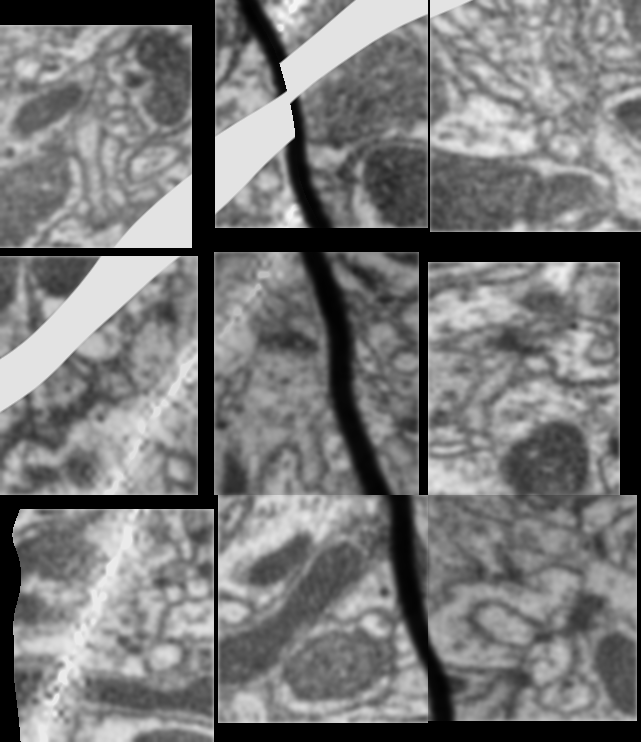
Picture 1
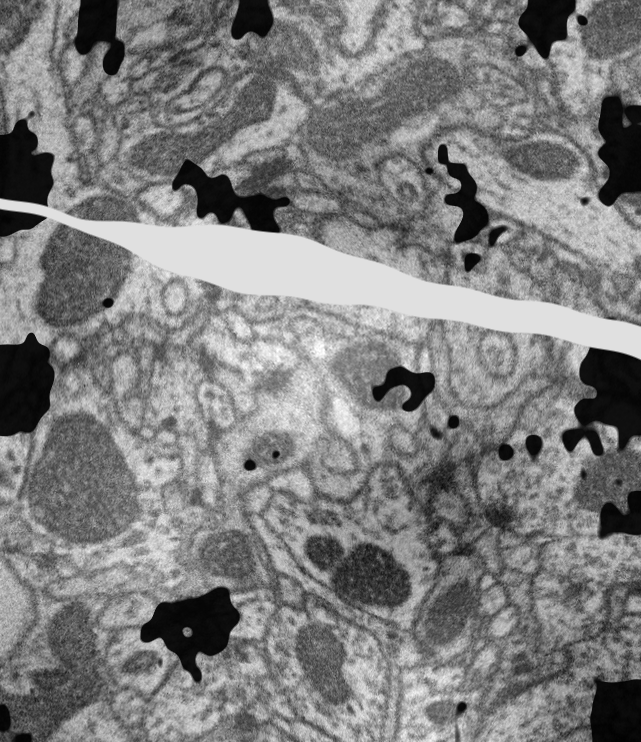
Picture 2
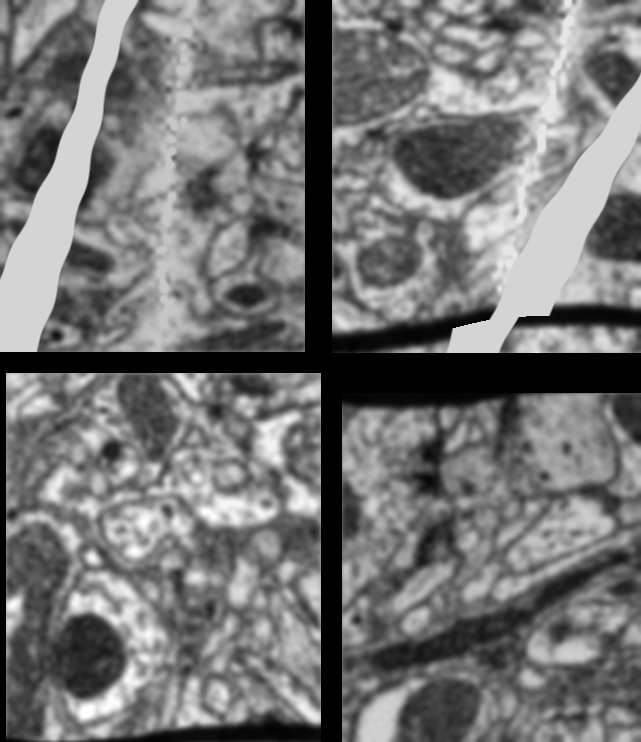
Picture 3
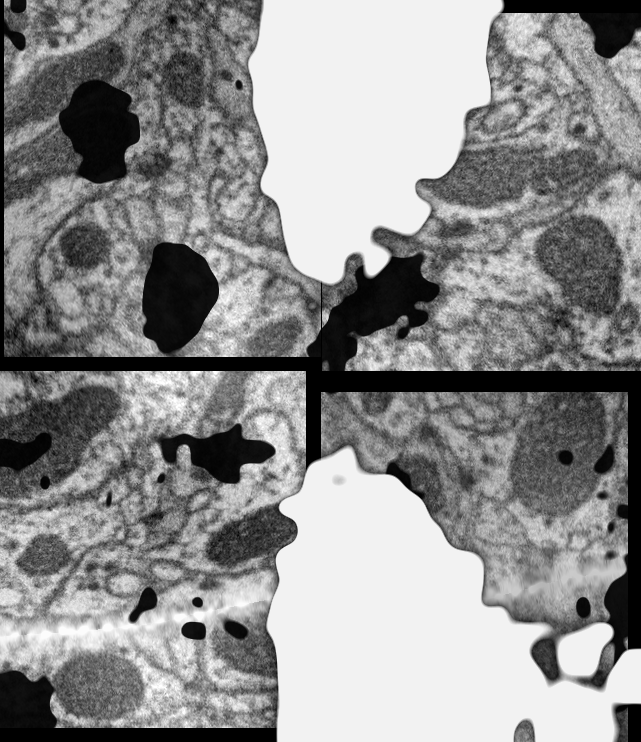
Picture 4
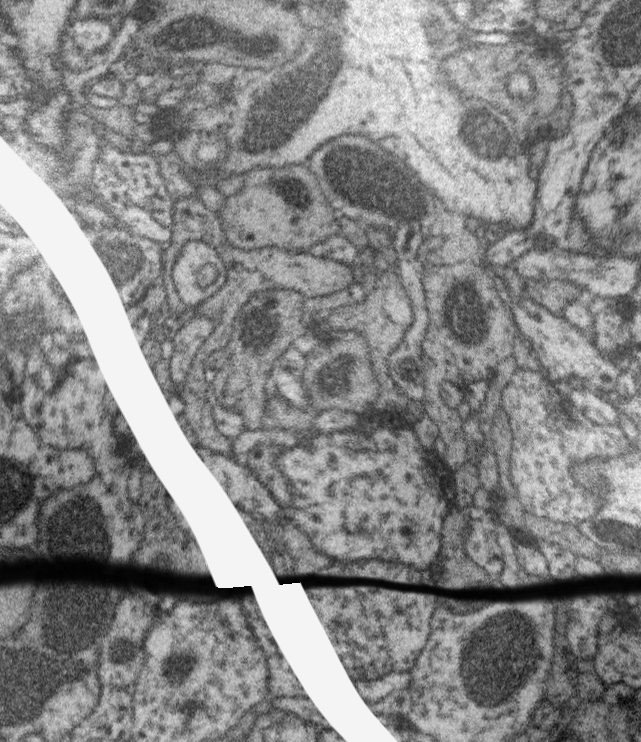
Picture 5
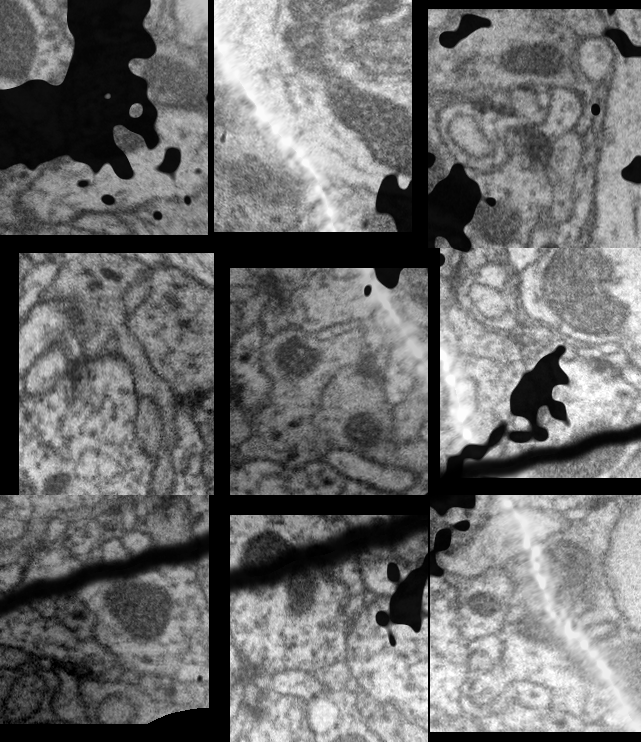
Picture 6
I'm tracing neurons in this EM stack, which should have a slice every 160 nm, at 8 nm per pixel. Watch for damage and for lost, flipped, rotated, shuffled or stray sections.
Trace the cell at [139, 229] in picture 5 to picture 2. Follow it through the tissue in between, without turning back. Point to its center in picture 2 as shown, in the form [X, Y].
[166, 197]

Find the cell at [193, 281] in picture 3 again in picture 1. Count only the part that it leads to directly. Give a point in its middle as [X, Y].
[447, 636]

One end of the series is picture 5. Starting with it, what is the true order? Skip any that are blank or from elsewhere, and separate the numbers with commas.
5, 6, 2, 4, 1, 3

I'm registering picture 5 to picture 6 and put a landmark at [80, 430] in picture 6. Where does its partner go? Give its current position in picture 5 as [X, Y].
[558, 430]

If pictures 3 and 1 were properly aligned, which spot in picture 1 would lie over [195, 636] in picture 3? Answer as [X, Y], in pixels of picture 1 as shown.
[226, 263]

